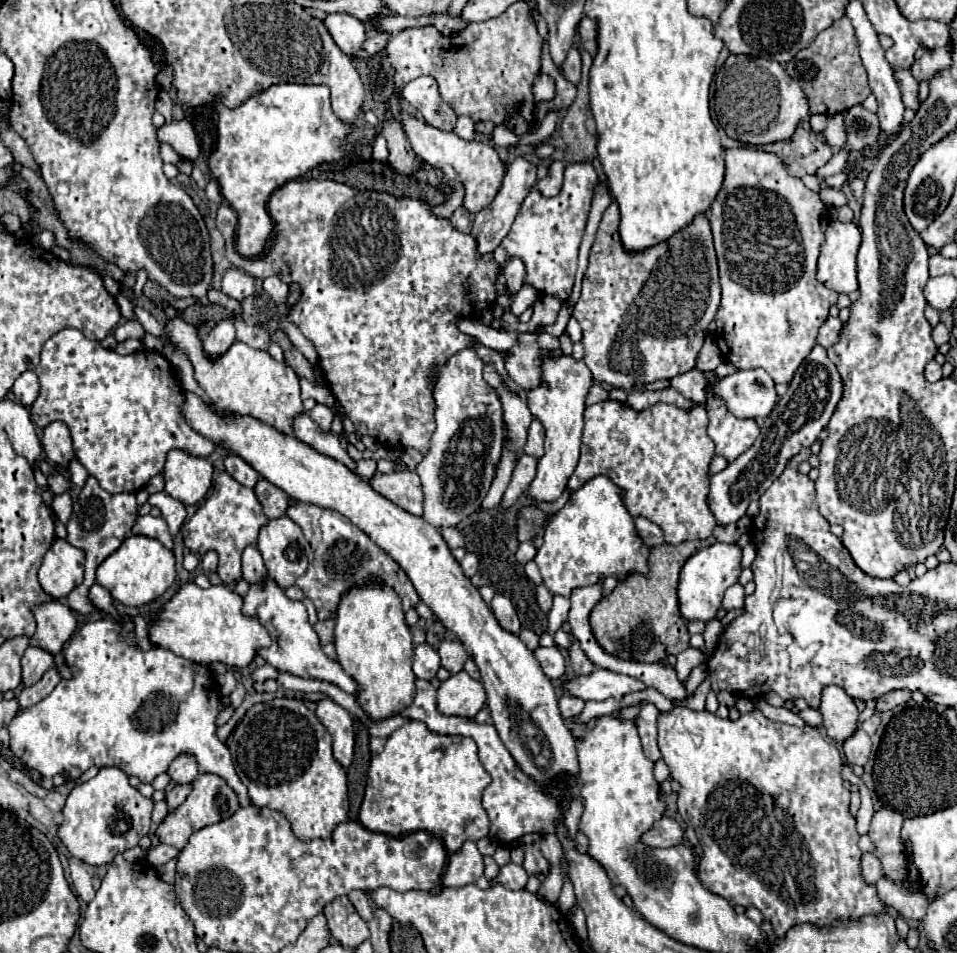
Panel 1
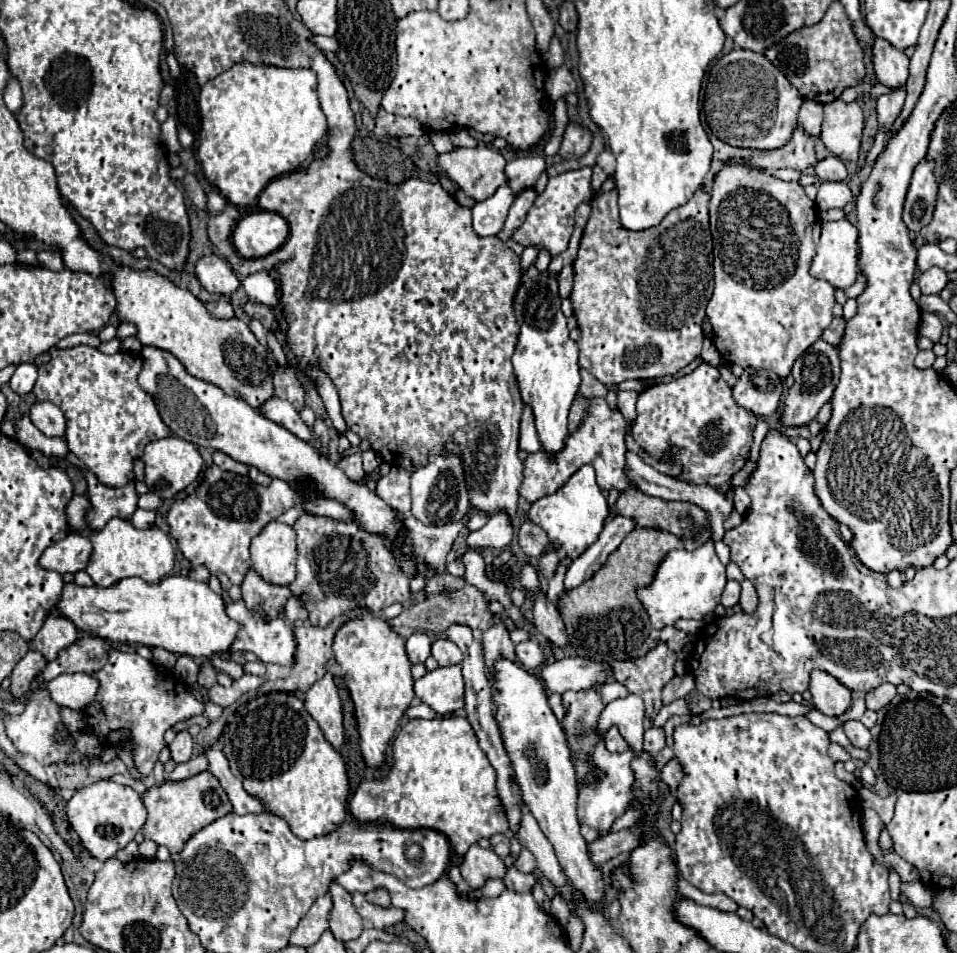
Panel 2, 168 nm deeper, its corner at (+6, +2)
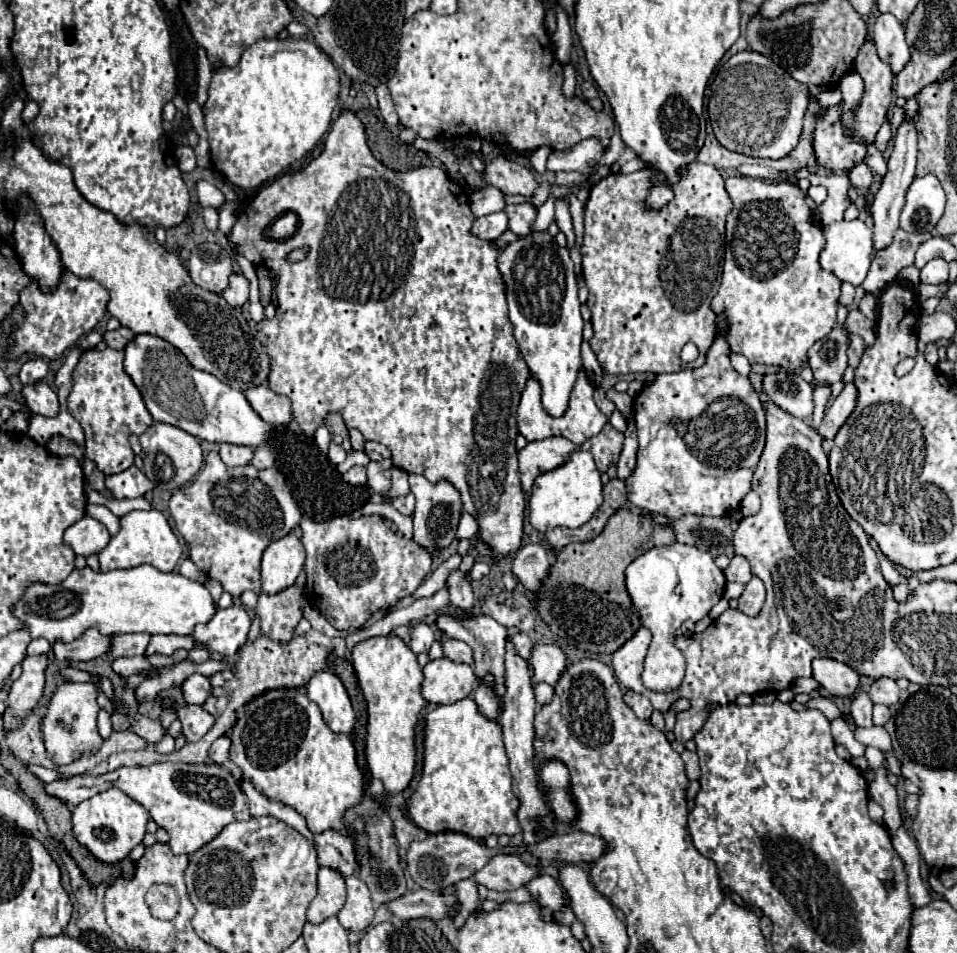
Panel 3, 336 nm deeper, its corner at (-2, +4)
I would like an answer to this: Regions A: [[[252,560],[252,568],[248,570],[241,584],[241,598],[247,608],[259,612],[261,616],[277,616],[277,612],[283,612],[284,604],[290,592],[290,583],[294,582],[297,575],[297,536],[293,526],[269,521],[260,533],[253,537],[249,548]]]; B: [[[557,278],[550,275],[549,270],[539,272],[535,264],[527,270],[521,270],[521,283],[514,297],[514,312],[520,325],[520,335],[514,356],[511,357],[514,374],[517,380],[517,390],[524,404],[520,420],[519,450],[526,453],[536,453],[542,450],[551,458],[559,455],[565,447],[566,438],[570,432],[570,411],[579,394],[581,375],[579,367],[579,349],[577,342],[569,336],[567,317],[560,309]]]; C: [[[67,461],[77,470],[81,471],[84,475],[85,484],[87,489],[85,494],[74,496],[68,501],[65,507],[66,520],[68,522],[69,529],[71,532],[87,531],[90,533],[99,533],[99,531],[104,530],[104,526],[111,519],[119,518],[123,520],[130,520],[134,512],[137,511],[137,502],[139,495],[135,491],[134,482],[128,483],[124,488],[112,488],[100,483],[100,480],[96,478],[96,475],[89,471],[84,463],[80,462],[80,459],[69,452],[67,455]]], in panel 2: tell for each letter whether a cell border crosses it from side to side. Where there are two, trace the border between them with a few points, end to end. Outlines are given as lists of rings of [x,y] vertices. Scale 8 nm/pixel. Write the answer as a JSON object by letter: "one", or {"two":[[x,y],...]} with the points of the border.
{"A":{"two":[[250,568],[253,568],[269,582],[288,586]]},"B":{"two":[[524,406],[526,405],[531,409],[541,449]]},"C":{"two":[[85,494],[88,501],[88,507],[84,512],[84,521],[87,529]]}}

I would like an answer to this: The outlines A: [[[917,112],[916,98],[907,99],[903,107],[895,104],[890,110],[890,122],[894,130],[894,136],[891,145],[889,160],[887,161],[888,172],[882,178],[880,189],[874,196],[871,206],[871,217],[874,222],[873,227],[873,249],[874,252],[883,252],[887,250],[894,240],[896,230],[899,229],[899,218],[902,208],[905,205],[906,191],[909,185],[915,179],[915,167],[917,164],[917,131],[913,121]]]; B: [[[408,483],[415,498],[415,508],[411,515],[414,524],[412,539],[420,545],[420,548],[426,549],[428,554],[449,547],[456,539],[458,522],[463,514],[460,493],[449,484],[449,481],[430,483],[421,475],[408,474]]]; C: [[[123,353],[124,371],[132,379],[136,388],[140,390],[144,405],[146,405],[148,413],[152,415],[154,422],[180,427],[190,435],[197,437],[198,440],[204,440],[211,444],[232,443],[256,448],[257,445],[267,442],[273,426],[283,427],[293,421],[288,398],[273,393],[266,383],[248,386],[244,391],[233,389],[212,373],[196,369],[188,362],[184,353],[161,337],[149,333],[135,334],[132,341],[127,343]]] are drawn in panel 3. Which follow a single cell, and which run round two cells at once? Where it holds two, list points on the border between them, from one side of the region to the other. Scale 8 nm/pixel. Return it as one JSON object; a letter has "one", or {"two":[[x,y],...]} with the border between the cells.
{"A":{"two":[[903,105],[905,120],[893,129]]},"B":"one","C":{"two":[[243,391],[247,403],[271,427]]}}

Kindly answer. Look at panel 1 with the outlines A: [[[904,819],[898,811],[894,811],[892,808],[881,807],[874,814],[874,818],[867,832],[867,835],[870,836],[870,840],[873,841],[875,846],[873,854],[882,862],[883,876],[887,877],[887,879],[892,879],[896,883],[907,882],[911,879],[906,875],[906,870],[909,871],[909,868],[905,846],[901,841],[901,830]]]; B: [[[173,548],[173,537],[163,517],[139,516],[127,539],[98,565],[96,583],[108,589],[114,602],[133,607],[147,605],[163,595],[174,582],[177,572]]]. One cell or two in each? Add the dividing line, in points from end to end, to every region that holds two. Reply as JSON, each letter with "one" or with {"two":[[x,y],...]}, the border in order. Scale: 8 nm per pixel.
{"A":"one","B":{"two":[[131,534],[152,536],[171,550]]}}

